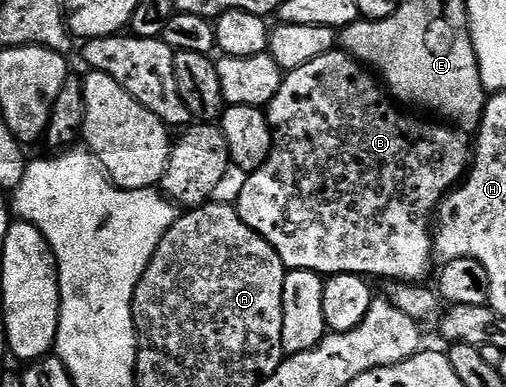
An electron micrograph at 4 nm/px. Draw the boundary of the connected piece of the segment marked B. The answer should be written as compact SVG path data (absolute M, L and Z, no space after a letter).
M343 51L318 55L318 59L291 70L280 84L278 95L274 95L274 99L267 105L266 112L268 125L272 128L272 153L266 163L262 163L262 167L243 178L244 186L240 189L240 198L234 201L234 208L246 223L246 227L262 235L262 239L266 239L266 243L270 243L270 247L278 251L285 270L305 269L321 275L359 273L368 279L392 277L393 282L423 282L423 277L427 275L432 261L434 262L434 233L430 226L440 202L449 191L456 188L470 168L469 138L461 130L447 124L437 123L435 120L419 121L418 118L411 117L408 114L411 112L405 111L393 100L371 69Z

